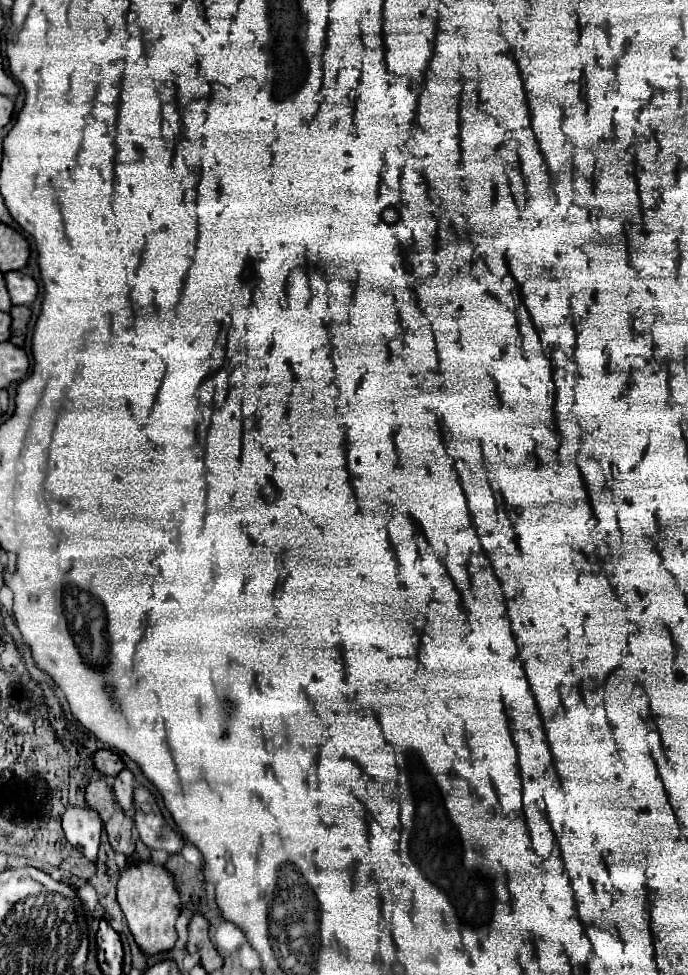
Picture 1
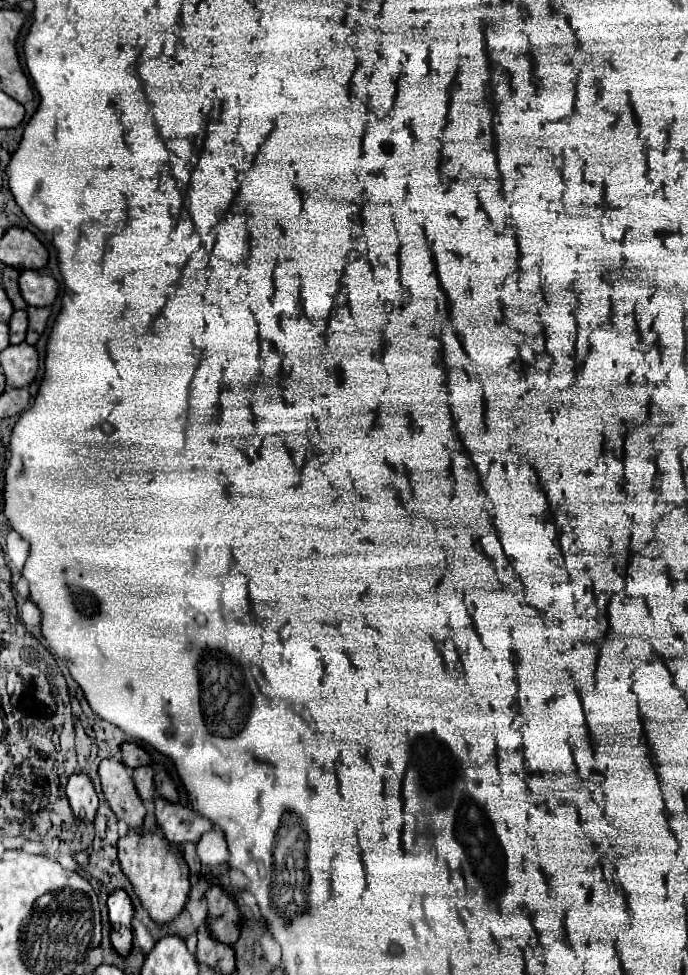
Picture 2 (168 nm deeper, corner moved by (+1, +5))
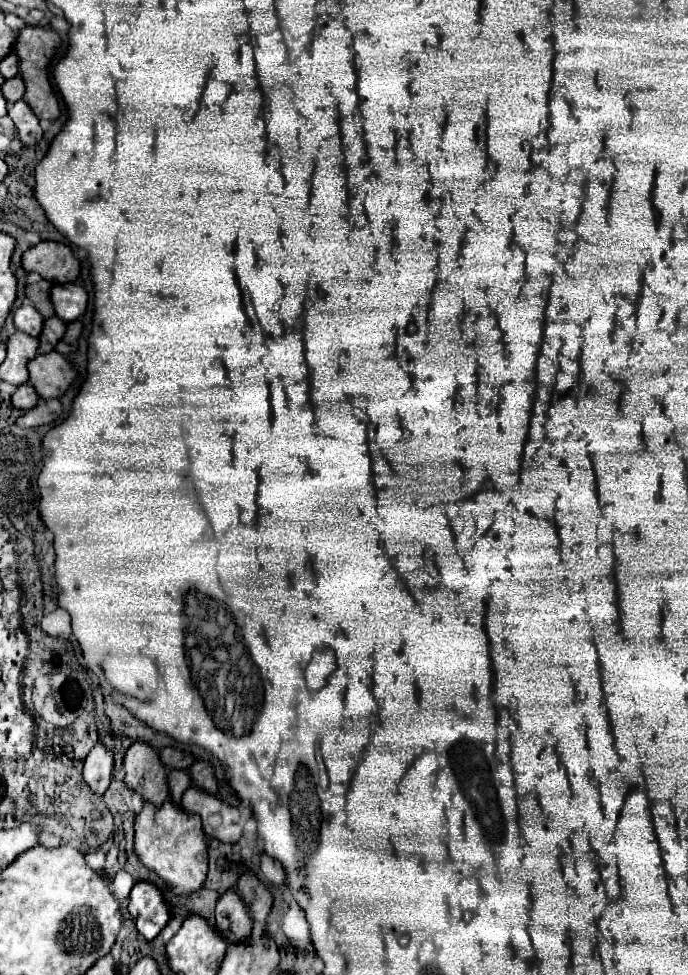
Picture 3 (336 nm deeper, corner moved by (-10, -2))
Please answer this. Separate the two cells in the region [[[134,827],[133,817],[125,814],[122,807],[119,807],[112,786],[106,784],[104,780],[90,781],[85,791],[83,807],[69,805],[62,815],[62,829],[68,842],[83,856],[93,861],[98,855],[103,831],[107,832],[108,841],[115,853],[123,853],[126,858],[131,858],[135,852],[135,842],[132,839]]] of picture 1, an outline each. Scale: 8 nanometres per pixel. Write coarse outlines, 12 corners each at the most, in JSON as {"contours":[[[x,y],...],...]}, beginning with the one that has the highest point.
{"contours":[[[90,781],[84,804],[100,815],[115,853],[131,858],[134,820],[112,786]],[[68,806],[62,829],[68,842],[96,860],[103,833],[97,811]]]}

